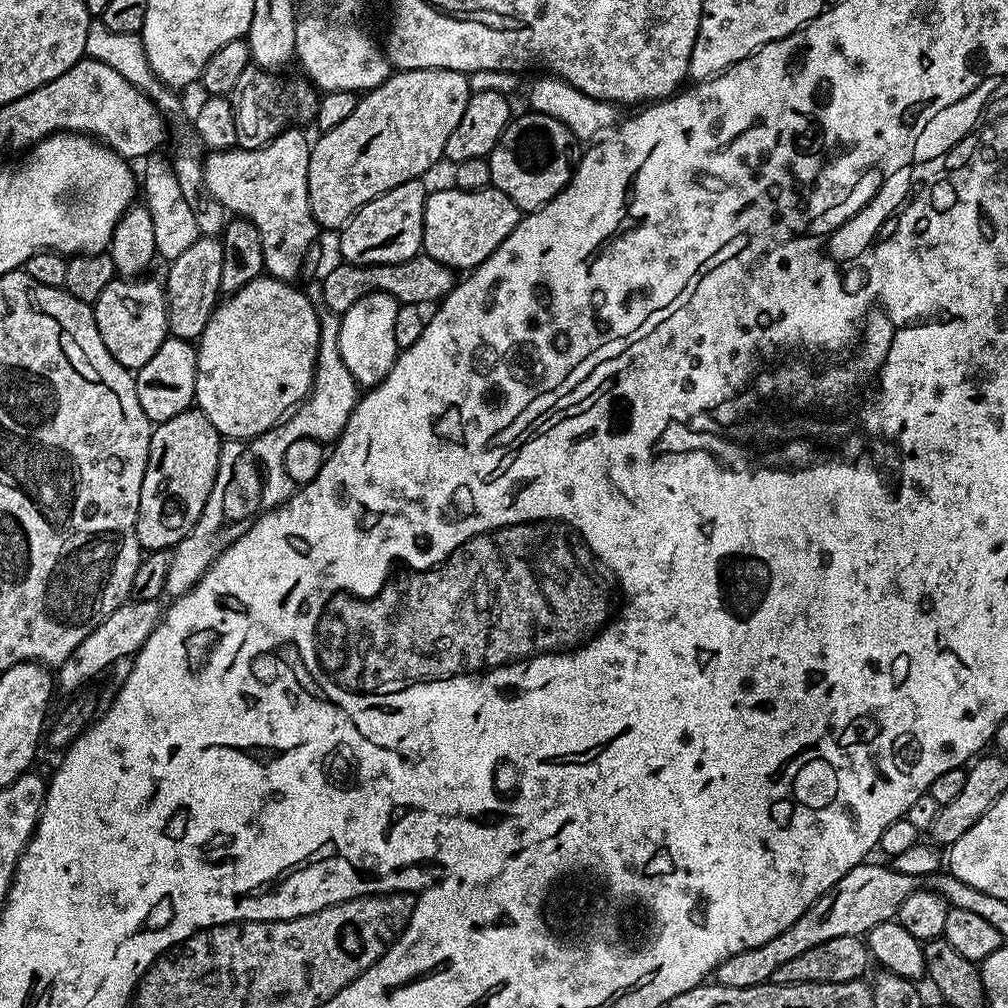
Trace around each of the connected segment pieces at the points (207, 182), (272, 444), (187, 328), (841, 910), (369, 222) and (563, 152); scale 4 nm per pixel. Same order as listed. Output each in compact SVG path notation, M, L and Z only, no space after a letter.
M289 126L285 132L272 139L269 144L262 148L255 148L254 150L246 150L242 147L234 147L228 149L227 152L213 152L207 153L208 157L202 160L202 175L204 177L204 187L214 198L218 198L218 202L229 213L235 214L237 217L254 222L254 226L260 231L262 238L262 254L264 255L264 271L267 275L272 276L275 280L286 280L289 282L300 282L304 276L304 267L308 264L308 255L312 252L312 247L316 244L316 235L322 232L319 224L316 223L314 214L310 210L310 198L308 197L308 171L310 170L310 154L312 149L310 147L310 140L307 140L302 133L299 132L299 127Z
M319 283L307 285L306 291L310 302L320 314L320 341L312 390L307 400L275 428L266 430L261 436L252 436L249 440L225 439L221 443L214 490L210 490L210 498L206 498L206 506L198 522L194 522L190 534L186 534L186 538L179 540L175 548L171 549L170 570L166 574L164 587L169 597L175 598L190 591L204 577L208 567L235 540L242 538L246 530L250 530L253 520L273 508L279 508L290 499L294 485L290 474L286 474L284 461L290 442L298 442L298 438L314 438L325 446L331 445L340 439L346 422L350 422L350 414L360 401L362 389L354 374L346 370L346 362L342 362L338 346L340 316L324 307Z
M201 236L188 247L183 254L178 254L168 265L168 277L163 277L164 295L168 297L168 330L179 340L199 341L206 322L210 322L213 310L221 299L220 283L222 282L222 243L214 236Z
M872 863L854 866L854 870L846 874L846 878L842 878L829 892L819 896L810 906L810 910L806 910L806 914L798 918L798 922L782 930L782 934L770 938L770 942L762 942L762 946L742 950L742 954L734 954L723 960L716 967L715 983L735 988L769 983L774 970L778 970L782 962L798 958L798 954L806 954L806 950L822 946L822 942L830 942L830 938L863 937L874 926L887 920L895 920L902 902L906 902L906 898L910 898L910 894L921 887L921 877L902 874L887 863Z
M423 179L402 182L378 198L366 202L339 229L340 257L345 264L401 264L421 255L424 246L424 207L429 189Z
M524 110L524 113L513 115L508 121L506 130L498 138L494 150L487 156L490 170L491 187L498 189L506 198L515 202L521 213L535 212L546 202L550 202L570 182L572 170L578 163L578 141L576 136L558 118L550 118L544 112Z

